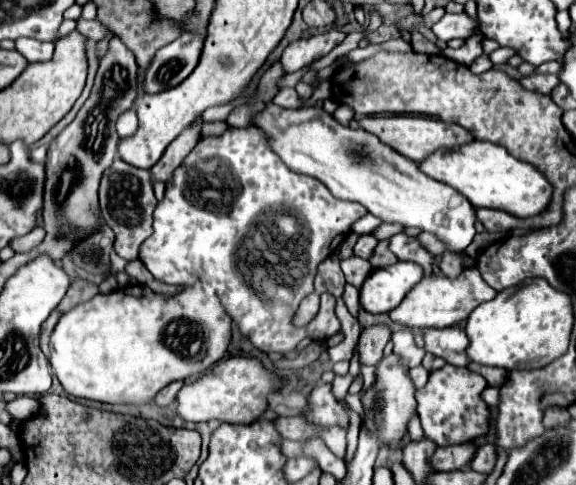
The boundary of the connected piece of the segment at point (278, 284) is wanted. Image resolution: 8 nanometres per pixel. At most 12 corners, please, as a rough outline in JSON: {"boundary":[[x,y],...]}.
{"boundary":[[262,129],[200,141],[140,261],[216,291],[260,351],[368,211],[286,169]]}

